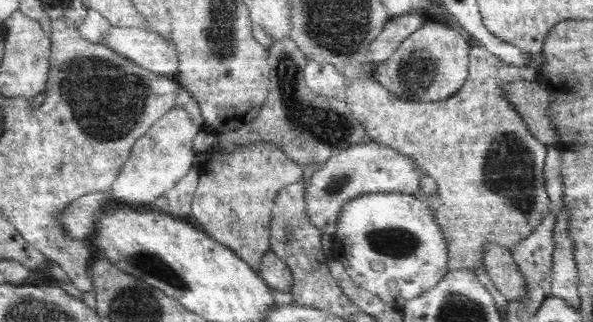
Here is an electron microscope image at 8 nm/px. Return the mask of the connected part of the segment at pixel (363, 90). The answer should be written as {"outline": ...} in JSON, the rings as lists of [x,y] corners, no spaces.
{"outline":[[[477,45],[469,51],[468,78],[461,89],[437,102],[410,102],[401,100],[383,87],[377,79],[357,79],[343,91],[343,99],[351,114],[363,124],[365,132],[379,144],[398,150],[423,166],[434,179],[437,197],[428,197],[421,190],[416,199],[429,204],[437,225],[447,242],[449,272],[481,269],[484,245],[497,243],[509,250],[525,239],[545,217],[551,200],[544,180],[547,146],[529,132],[523,118],[508,101],[502,98],[502,89],[513,80],[535,80],[538,72],[533,66],[511,65],[501,61],[487,48]]]}

